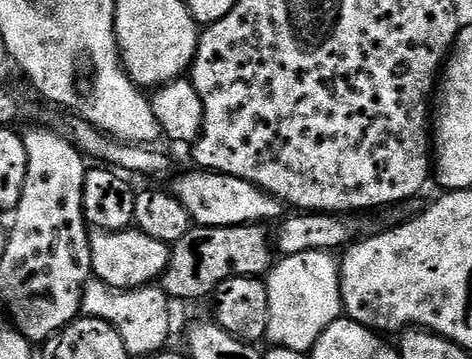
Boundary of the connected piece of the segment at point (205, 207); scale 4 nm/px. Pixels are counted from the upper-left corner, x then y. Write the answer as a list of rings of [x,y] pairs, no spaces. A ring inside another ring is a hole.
[[[193,171],[178,177],[170,185],[170,191],[188,210],[191,221],[197,227],[263,223],[266,220],[277,221],[285,215],[286,208],[282,201],[260,190],[254,183],[224,175],[222,172]]]

